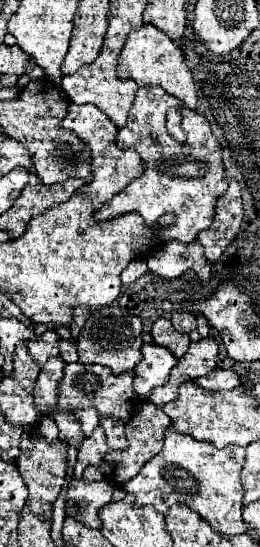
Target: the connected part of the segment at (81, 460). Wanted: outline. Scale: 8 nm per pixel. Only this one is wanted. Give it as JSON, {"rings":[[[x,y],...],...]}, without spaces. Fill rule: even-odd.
{"rings":[[[148,400],[142,402],[130,416],[130,420],[126,422],[126,436],[128,436],[126,450],[110,450],[106,446],[106,434],[104,434],[102,426],[98,426],[80,446],[78,462],[74,468],[74,478],[82,478],[84,468],[96,466],[98,470],[102,470],[102,474],[108,482],[112,482],[114,486],[124,486],[130,478],[134,478],[140,472],[140,468],[146,464],[146,460],[150,460],[154,454],[158,454],[162,450],[162,440],[164,440],[164,434],[166,434],[170,422],[172,422],[170,416],[166,416],[160,406],[154,406]]]}

